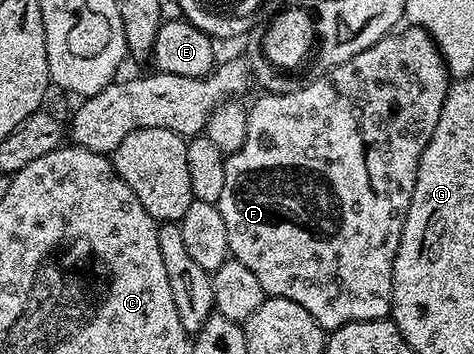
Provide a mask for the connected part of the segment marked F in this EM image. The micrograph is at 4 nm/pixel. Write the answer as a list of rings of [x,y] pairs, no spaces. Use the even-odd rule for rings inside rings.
[[[405,27],[402,33],[399,32],[389,33],[341,66],[315,76],[317,78],[310,85],[302,84],[290,93],[267,93],[258,96],[258,101],[248,106],[247,139],[243,147],[228,154],[225,159],[227,180],[223,183],[223,195],[219,195],[216,206],[223,215],[223,223],[227,223],[230,254],[255,274],[255,279],[259,279],[259,287],[263,287],[266,295],[299,303],[299,307],[307,310],[326,331],[338,329],[347,323],[380,321],[390,316],[393,308],[393,264],[403,235],[403,223],[411,207],[411,195],[415,191],[421,153],[427,143],[431,143],[431,135],[435,135],[435,123],[439,123],[439,111],[443,111],[443,103],[447,99],[451,84],[449,68],[445,65],[441,52],[437,50],[431,34],[416,27]]]

